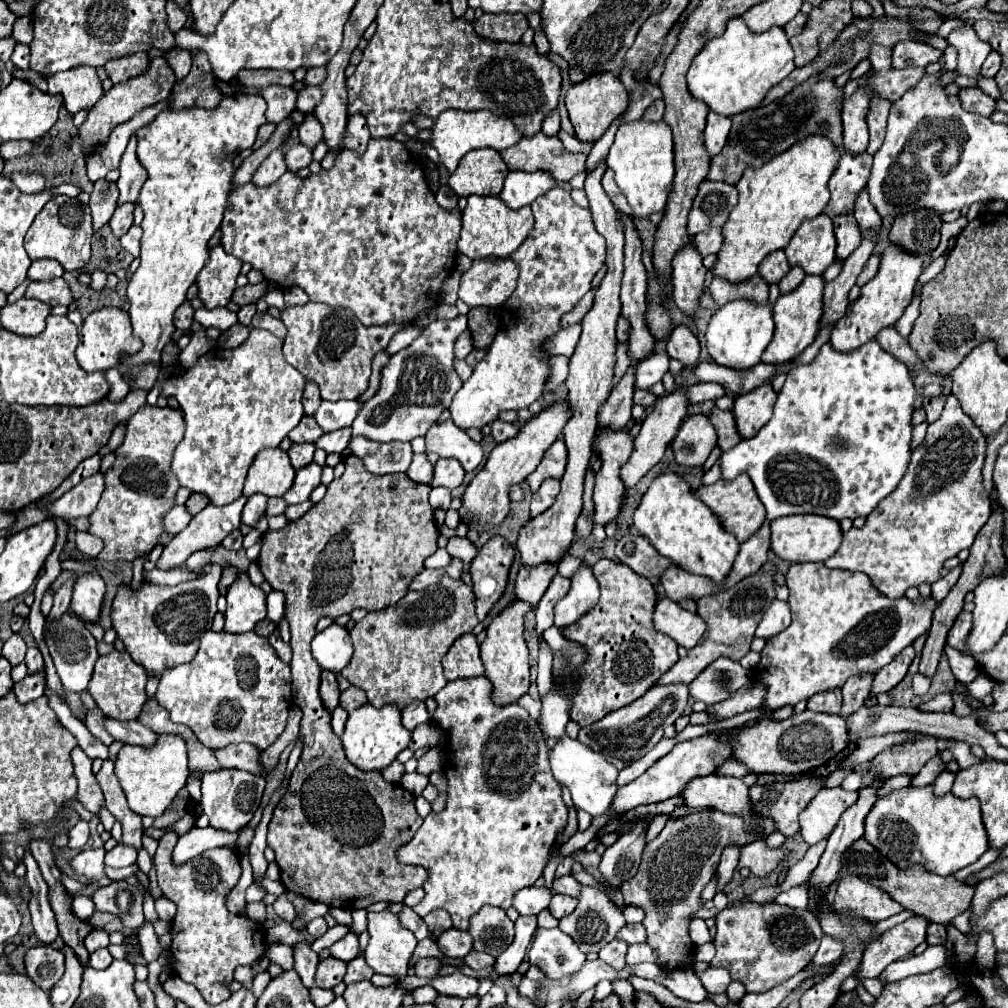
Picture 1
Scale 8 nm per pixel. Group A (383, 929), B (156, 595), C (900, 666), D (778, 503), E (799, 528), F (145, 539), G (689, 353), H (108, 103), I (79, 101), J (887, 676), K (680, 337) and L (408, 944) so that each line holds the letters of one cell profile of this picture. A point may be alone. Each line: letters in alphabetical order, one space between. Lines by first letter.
A L
B
C J
D
E
F
G K
H
I

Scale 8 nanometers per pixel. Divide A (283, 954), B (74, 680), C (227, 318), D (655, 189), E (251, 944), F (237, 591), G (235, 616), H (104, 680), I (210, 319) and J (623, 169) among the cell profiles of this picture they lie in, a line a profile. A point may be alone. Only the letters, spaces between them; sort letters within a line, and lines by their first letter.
A
B
C I
D J
E
F G
H

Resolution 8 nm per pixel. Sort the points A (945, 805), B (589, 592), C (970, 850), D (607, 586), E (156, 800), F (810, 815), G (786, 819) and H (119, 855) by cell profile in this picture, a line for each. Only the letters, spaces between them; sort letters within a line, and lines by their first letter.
A C
B
D
E
F
G
H

